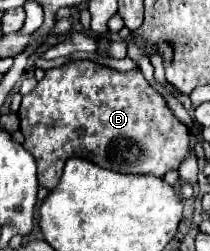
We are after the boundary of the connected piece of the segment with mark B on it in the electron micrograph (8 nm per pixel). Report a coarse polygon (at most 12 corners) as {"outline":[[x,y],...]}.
{"outline":[[47,70],[21,100],[39,184],[87,158],[177,170],[189,128],[141,70]]}

